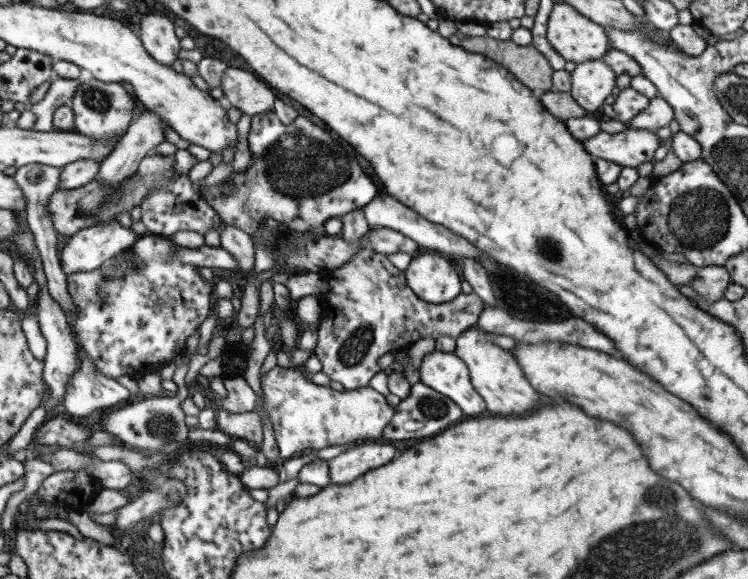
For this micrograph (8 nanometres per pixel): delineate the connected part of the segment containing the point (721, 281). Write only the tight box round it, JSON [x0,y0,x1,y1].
[690,266,731,303]

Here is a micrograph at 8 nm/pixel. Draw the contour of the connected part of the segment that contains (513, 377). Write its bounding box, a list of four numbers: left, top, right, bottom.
[455,324,541,416]

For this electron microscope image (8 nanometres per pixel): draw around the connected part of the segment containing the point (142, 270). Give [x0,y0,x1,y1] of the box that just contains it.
[67,233,215,379]

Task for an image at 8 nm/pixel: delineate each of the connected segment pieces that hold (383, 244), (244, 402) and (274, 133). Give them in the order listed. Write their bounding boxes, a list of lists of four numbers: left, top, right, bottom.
[[368,227,423,256],[222,375,260,414],[201,111,376,236]]

